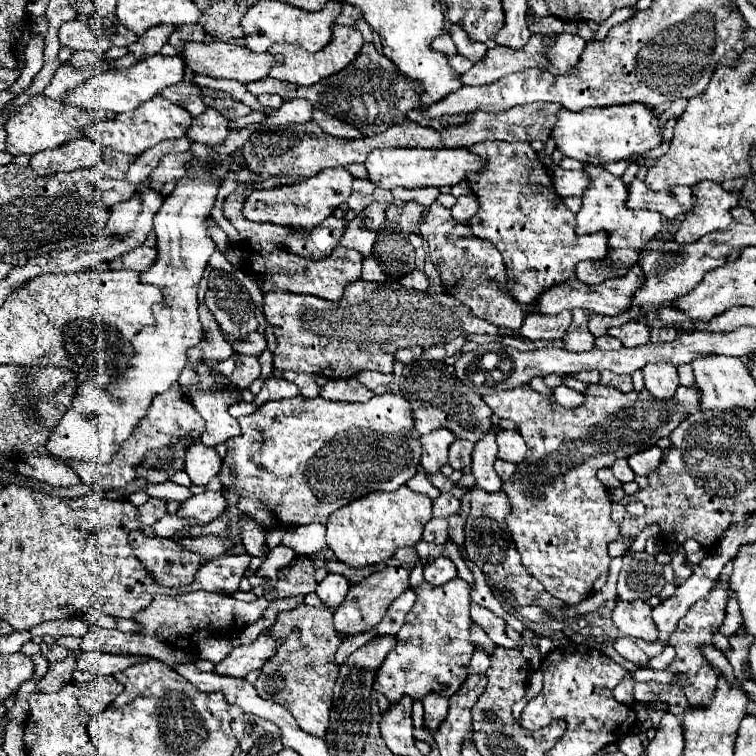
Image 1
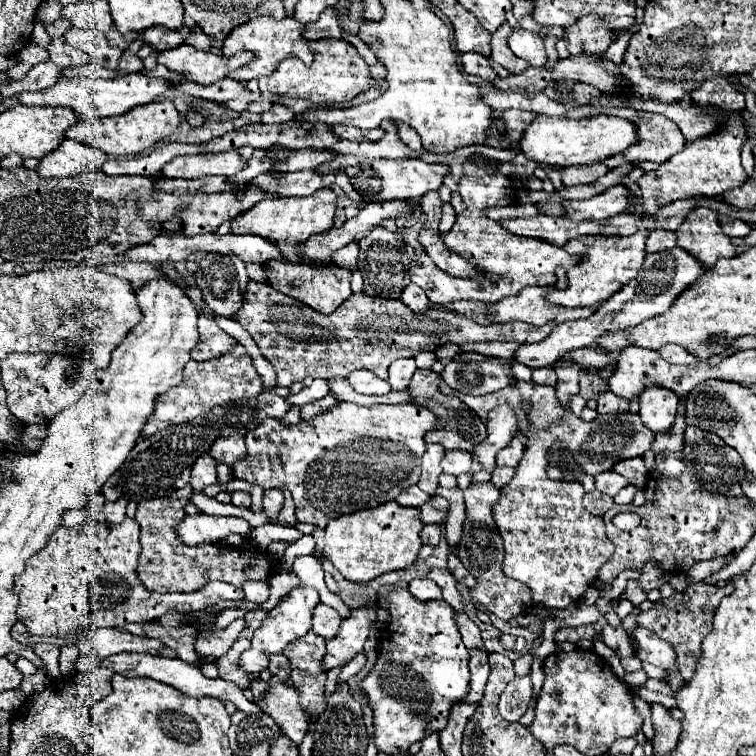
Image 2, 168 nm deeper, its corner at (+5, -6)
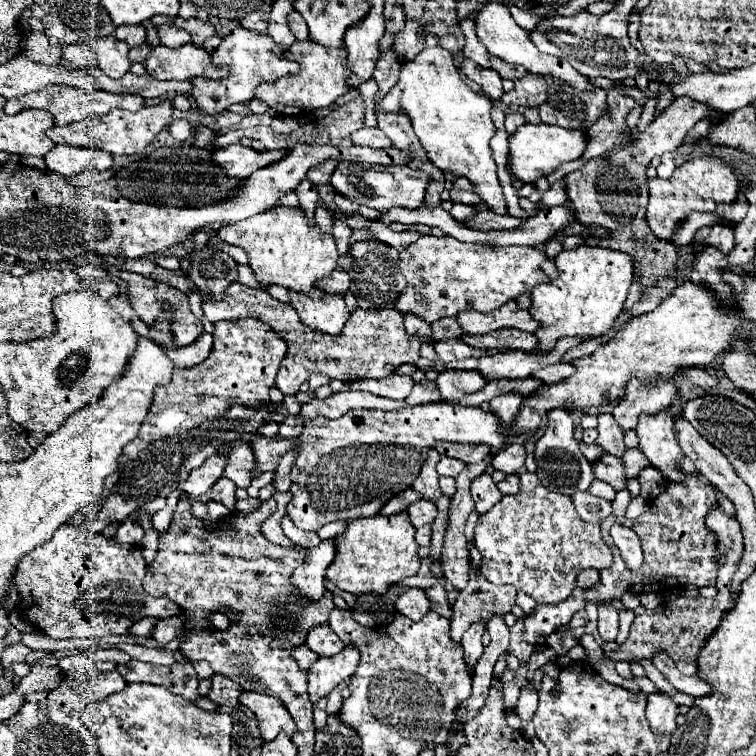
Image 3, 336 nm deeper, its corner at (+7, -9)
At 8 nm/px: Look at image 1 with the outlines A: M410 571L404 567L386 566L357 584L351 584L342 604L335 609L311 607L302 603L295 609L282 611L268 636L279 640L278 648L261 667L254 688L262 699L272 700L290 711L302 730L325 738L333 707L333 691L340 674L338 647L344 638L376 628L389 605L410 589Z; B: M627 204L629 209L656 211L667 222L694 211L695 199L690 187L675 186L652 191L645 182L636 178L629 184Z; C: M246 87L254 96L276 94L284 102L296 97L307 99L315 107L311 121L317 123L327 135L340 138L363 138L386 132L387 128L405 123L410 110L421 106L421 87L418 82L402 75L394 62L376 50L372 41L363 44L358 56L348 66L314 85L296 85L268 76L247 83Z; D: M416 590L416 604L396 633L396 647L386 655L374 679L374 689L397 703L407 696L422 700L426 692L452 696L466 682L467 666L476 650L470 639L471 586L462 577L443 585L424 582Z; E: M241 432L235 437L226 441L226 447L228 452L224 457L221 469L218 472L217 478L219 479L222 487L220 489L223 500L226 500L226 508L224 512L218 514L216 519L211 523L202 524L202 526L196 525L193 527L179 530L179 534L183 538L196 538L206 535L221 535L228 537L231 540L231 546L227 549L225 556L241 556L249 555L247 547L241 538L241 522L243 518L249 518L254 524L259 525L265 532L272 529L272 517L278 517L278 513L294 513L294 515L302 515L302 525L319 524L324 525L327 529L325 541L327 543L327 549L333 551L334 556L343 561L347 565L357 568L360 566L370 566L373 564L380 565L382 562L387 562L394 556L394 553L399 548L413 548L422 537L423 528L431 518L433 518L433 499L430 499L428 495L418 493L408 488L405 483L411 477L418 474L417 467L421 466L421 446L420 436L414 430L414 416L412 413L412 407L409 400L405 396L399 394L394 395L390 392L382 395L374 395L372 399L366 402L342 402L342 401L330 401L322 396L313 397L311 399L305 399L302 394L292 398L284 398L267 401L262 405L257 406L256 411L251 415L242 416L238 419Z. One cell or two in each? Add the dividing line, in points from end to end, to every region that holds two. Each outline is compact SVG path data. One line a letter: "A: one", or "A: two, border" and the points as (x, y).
A: two, border (333, 609), (333, 626), (344, 637)
B: one
C: two, border (315, 110), (319, 109), (343, 122), (355, 126), (363, 135)
D: one
E: two, border (404, 484), (393, 491), (374, 490), (354, 498), (334, 510), (327, 517), (325, 525)

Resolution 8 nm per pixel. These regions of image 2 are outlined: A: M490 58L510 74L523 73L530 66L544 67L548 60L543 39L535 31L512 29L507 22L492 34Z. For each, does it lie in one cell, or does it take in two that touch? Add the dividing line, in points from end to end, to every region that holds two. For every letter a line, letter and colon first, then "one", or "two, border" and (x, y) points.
A: two, border (512, 29), (507, 35), (506, 43), (515, 55), (524, 59), (530, 65)

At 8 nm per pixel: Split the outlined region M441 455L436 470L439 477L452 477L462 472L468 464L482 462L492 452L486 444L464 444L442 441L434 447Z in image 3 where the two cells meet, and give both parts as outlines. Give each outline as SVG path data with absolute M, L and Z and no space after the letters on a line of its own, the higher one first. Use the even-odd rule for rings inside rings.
M442 441L434 447L440 455L449 456L456 460L466 462L466 464L474 464L482 462L488 454L492 452L491 447L486 444L464 444L464 443L451 443Z
M441 455L439 463L436 465L436 470L439 477L456 478L456 476L461 473L467 465L468 464L466 464L466 462L462 462L461 460L456 460L455 458Z

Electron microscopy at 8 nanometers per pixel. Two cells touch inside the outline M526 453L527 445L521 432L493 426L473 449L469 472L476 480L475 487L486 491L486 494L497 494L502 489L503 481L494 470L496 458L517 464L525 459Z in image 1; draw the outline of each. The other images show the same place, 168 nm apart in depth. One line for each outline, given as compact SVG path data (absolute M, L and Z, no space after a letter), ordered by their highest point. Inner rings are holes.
M493 426L489 434L481 441L477 441L472 453L472 464L469 472L476 480L475 487L479 487L486 494L497 494L502 489L502 479L496 474L493 463L497 458L496 433L498 426Z
M499 429L496 433L497 459L520 463L525 459L527 445L518 430Z

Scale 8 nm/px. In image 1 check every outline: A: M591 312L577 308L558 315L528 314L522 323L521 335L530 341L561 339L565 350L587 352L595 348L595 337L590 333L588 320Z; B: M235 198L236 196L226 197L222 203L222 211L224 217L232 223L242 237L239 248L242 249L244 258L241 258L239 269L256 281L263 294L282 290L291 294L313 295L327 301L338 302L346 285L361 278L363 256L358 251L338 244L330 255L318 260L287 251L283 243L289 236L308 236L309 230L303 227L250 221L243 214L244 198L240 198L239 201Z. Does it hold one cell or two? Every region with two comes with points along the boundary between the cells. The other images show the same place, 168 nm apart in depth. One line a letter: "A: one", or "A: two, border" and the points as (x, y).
A: two, border (572, 312), (572, 321), (569, 324), (569, 329), (561, 339)
B: one

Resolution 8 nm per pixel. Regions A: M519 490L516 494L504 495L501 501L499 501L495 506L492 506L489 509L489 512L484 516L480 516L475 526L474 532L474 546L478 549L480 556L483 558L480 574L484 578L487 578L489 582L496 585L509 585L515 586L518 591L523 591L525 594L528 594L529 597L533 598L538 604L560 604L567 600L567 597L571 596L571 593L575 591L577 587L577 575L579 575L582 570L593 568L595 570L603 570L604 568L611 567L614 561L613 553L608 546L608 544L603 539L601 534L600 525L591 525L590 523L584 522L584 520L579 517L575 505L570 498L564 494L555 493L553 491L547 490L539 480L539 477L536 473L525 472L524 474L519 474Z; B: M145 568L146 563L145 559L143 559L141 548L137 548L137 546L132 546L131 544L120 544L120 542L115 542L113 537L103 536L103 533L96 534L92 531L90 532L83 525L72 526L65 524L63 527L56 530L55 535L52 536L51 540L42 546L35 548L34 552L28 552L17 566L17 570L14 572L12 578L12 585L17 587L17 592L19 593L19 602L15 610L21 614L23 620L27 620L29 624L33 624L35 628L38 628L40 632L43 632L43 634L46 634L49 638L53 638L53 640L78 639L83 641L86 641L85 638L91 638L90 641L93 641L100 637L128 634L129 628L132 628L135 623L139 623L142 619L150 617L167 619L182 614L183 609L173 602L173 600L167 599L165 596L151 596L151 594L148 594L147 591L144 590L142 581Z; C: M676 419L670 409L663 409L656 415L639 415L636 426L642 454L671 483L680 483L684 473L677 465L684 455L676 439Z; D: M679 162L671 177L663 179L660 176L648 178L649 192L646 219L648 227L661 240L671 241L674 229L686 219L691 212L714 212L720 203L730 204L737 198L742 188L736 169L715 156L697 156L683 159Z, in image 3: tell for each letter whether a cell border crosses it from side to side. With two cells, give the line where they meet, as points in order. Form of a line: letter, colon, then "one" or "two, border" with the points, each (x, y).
A: one
B: one
C: one
D: one

